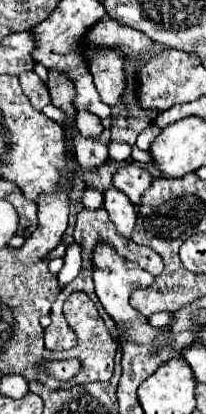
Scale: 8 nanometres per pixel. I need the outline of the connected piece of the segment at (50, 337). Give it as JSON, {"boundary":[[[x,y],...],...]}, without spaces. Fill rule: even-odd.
{"boundary":[[[60,292],[56,302],[52,304],[52,310],[50,310],[52,324],[44,330],[44,346],[46,346],[46,350],[64,351],[74,346],[74,334],[70,334],[68,322],[66,322],[66,318],[62,314],[64,300],[66,300],[66,294]]]}

